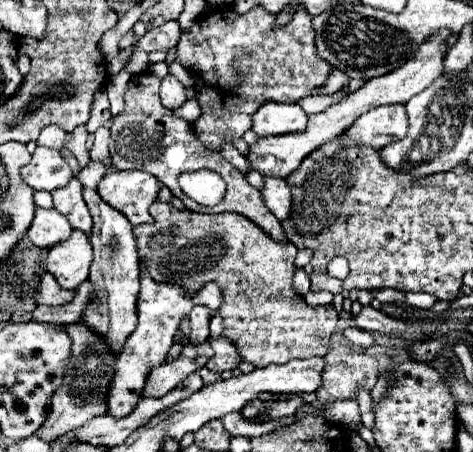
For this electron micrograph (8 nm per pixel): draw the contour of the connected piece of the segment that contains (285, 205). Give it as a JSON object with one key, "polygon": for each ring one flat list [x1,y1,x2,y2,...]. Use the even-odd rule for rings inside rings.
{"polygon":[[266,178,262,196,266,200,266,206,278,220,286,220,290,216,292,208,292,188,286,182,286,178]]}

